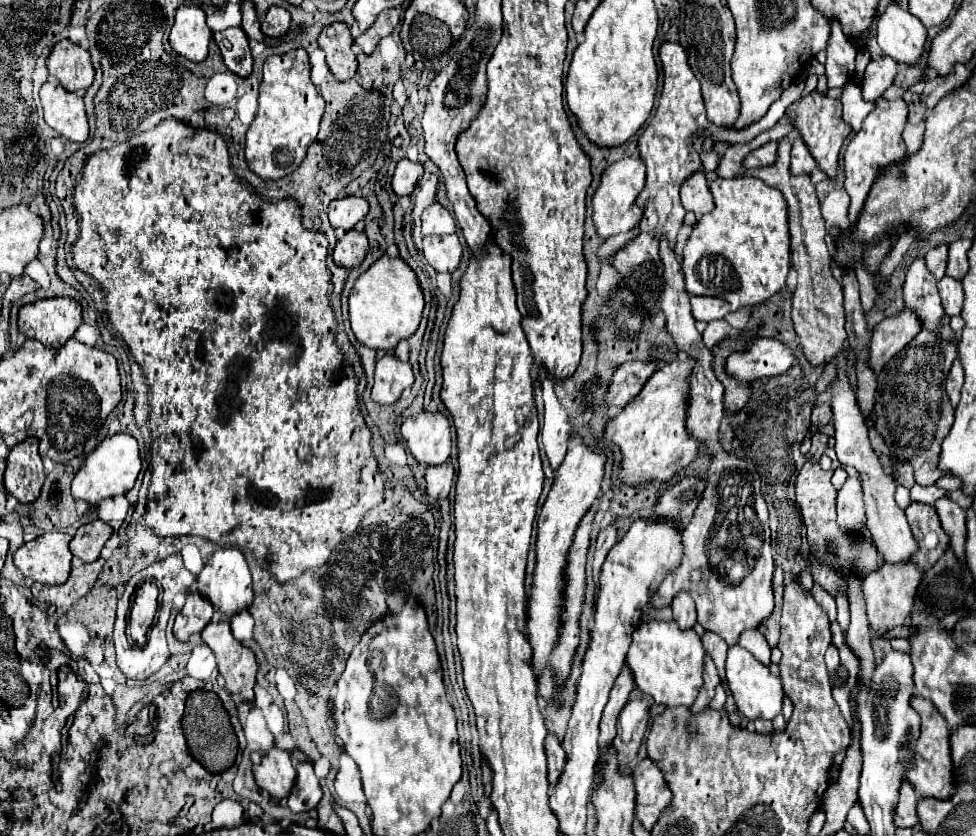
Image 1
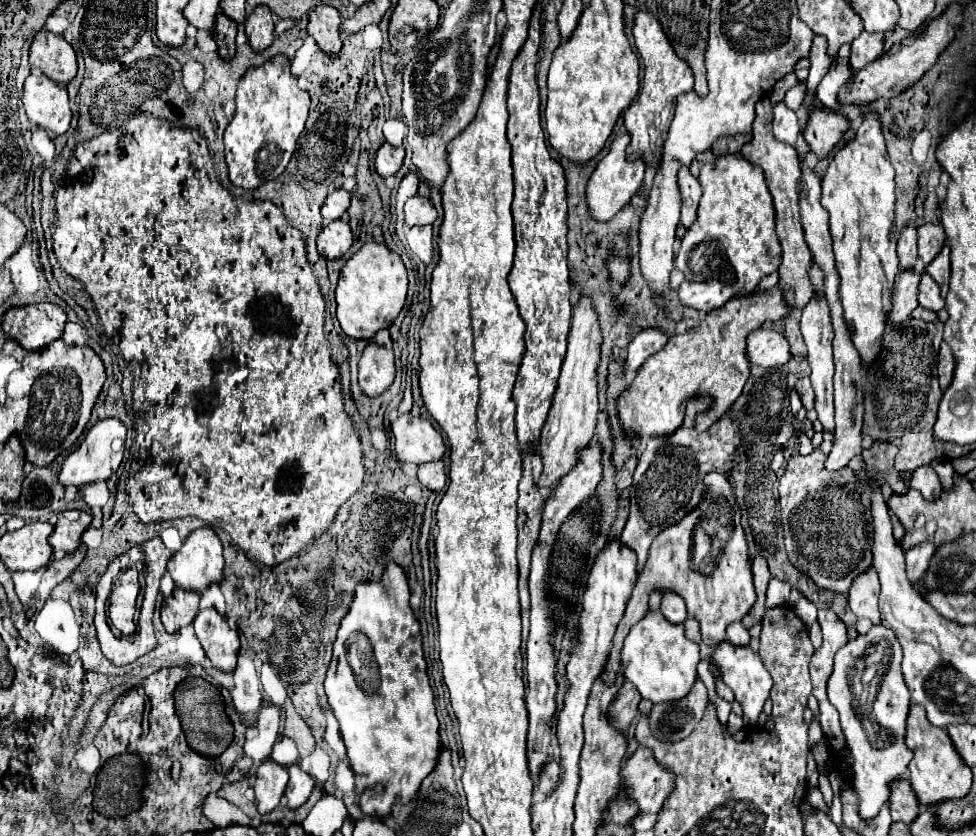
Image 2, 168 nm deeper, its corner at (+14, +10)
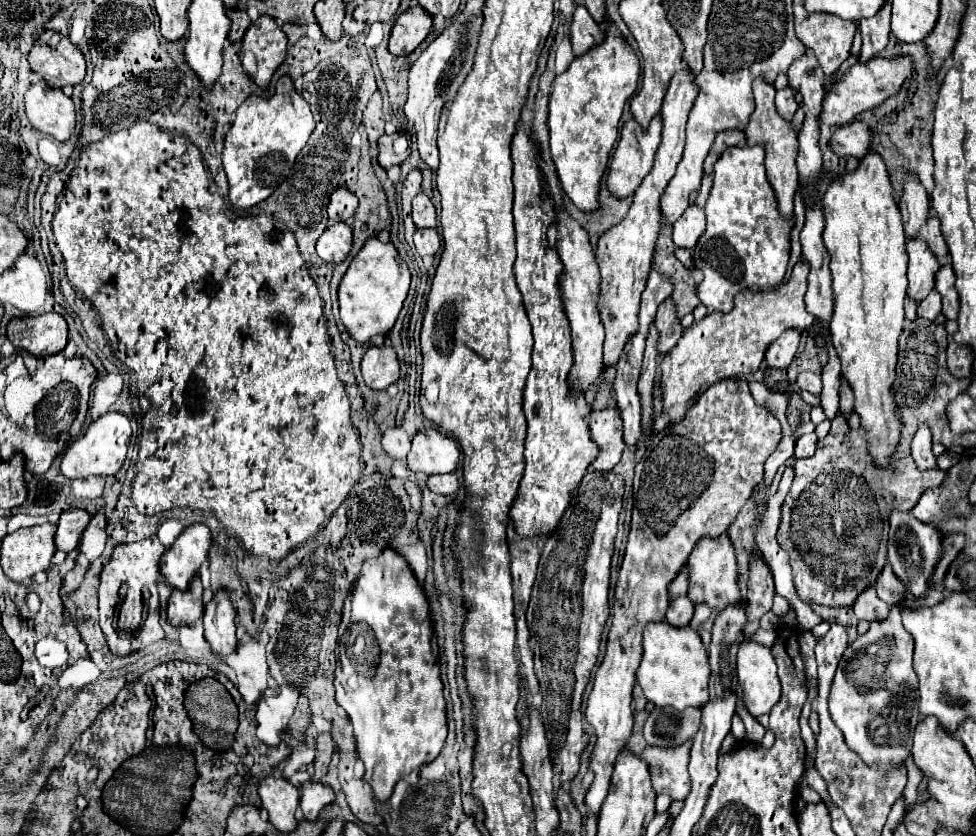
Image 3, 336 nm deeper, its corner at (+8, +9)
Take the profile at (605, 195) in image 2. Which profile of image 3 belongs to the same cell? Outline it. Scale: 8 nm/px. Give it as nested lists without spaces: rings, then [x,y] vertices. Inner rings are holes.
[[[661,117],[653,119],[651,121],[651,127],[649,129],[641,129],[641,141],[637,139],[637,123],[631,119],[623,125],[621,129],[621,137],[619,137],[619,143],[615,147],[615,153],[611,157],[611,163],[609,163],[609,171],[607,171],[607,189],[611,191],[613,197],[629,197],[633,195],[633,191],[641,185],[643,177],[651,171],[653,167],[653,159],[655,159],[655,151],[661,143]]]

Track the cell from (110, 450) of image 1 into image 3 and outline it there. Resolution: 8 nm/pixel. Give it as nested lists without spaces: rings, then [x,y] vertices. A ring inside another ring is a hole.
[[[115,411],[101,415],[85,429],[83,435],[79,435],[67,445],[67,451],[61,461],[61,473],[67,479],[81,479],[89,475],[99,475],[99,477],[115,475],[125,461],[129,449],[129,437],[131,437],[131,425],[127,415]]]

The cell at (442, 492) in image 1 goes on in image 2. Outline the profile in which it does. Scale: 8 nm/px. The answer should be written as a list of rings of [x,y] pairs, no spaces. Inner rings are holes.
[[[433,462],[433,464],[421,464],[419,466],[419,472],[417,472],[417,478],[419,482],[433,490],[433,492],[439,492],[443,490],[445,482],[447,482],[447,474],[445,474],[445,466],[443,462]]]

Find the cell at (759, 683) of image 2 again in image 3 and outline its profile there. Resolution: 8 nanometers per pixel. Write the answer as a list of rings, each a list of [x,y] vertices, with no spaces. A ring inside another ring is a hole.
[[[743,641],[739,645],[735,669],[747,711],[753,717],[769,713],[781,697],[777,665],[771,649],[755,641]]]

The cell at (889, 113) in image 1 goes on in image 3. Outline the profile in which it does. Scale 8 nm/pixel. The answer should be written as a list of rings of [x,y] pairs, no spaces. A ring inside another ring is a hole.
[[[869,151],[857,165],[857,169],[839,175],[833,185],[823,195],[825,211],[825,231],[823,241],[831,255],[833,273],[833,293],[835,309],[831,319],[831,341],[841,359],[841,371],[855,393],[855,413],[861,417],[861,427],[867,431],[869,451],[875,463],[887,465],[899,443],[901,421],[897,415],[897,403],[891,393],[895,381],[897,363],[897,341],[903,331],[905,321],[905,295],[907,295],[907,239],[903,233],[901,211],[893,199],[893,185],[889,181],[889,171],[879,153]]]

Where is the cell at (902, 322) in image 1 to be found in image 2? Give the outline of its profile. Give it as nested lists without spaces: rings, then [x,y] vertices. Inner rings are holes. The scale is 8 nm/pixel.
[[[901,270],[897,274],[897,284],[895,284],[895,294],[893,294],[893,310],[889,312],[889,320],[903,322],[919,306],[919,302],[917,302],[919,280],[921,280],[921,272],[917,272],[917,270]]]

